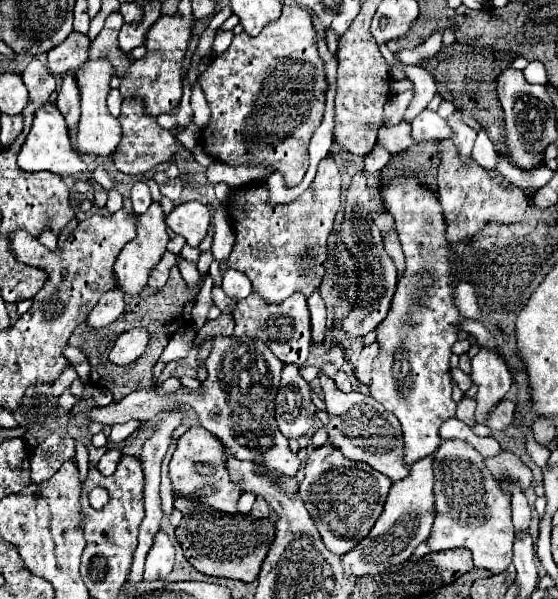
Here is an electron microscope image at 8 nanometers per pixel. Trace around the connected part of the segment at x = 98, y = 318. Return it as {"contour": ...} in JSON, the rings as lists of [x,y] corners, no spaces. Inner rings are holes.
{"contour":[[[111,290],[93,308],[93,312],[87,318],[87,324],[93,328],[101,328],[111,324],[113,320],[119,318],[119,314],[125,312],[125,294],[121,290]]]}

